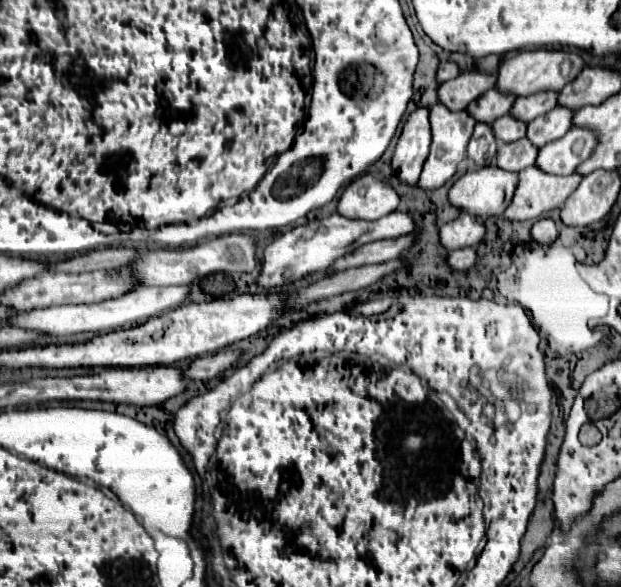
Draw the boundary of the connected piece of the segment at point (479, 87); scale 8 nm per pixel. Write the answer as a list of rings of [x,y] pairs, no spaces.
[[[463,72],[439,86],[439,102],[449,110],[465,110],[469,102],[477,100],[485,90],[495,86],[495,76],[483,72]]]

